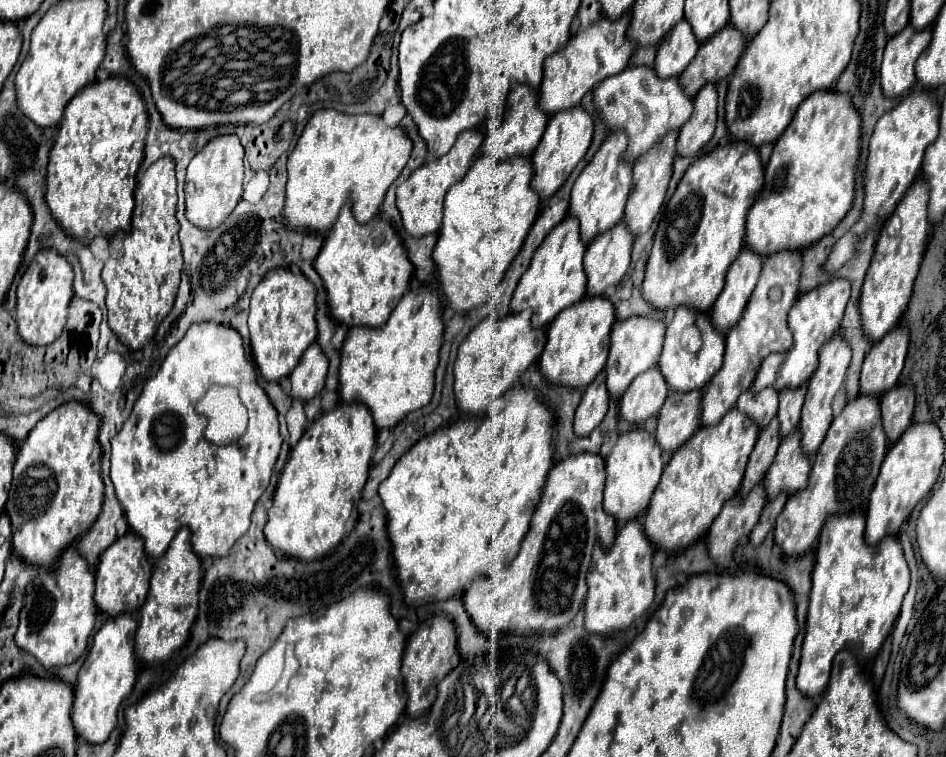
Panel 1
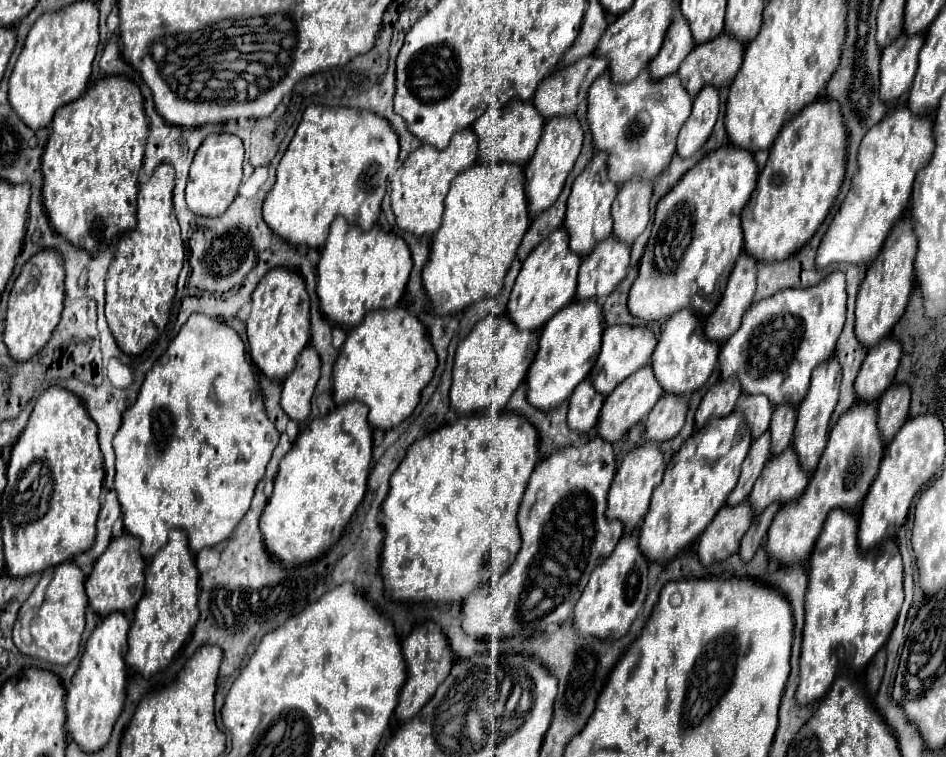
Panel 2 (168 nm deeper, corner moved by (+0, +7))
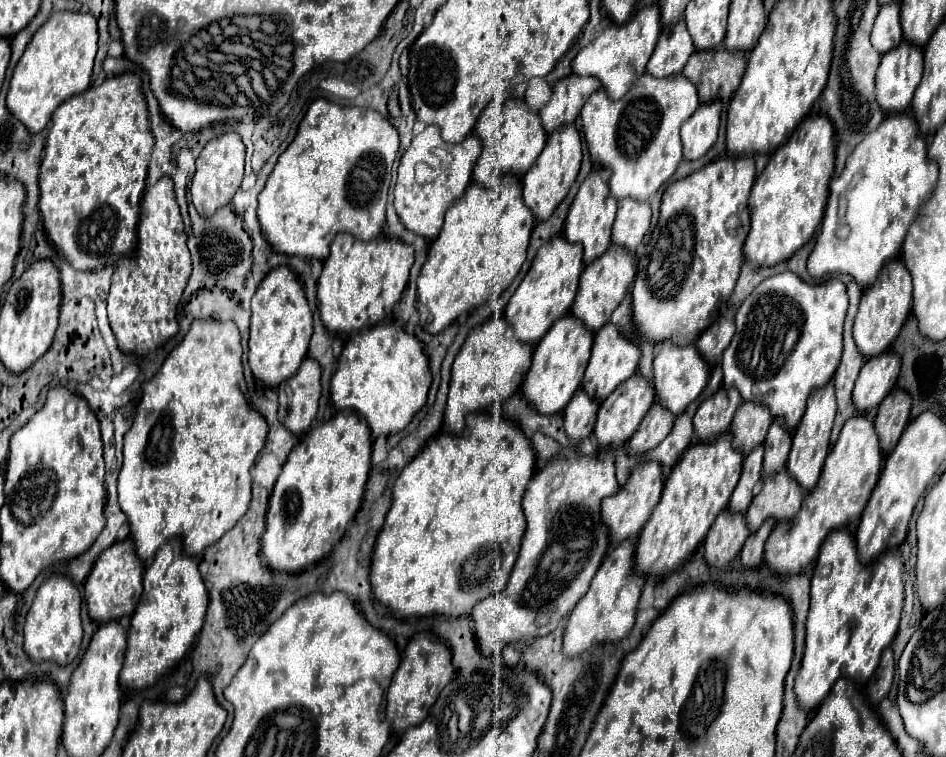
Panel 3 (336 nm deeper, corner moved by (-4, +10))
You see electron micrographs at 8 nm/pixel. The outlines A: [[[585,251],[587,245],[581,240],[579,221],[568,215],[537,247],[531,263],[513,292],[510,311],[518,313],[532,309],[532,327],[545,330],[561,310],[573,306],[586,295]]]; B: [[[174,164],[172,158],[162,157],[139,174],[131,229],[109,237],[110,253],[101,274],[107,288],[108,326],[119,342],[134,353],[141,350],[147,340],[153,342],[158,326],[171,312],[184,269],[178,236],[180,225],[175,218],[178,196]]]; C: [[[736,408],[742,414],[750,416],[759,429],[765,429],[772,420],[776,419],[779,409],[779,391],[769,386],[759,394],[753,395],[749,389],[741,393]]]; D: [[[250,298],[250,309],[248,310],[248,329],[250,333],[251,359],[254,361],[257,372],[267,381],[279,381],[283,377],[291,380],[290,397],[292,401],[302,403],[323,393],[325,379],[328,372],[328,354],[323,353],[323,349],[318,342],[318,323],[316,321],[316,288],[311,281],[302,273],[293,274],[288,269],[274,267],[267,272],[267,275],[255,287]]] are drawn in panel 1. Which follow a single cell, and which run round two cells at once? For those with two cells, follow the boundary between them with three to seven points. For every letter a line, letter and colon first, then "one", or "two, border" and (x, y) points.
A: one
B: one
C: one
D: two, border (315, 342), (313, 341), (302, 352), (289, 376)

